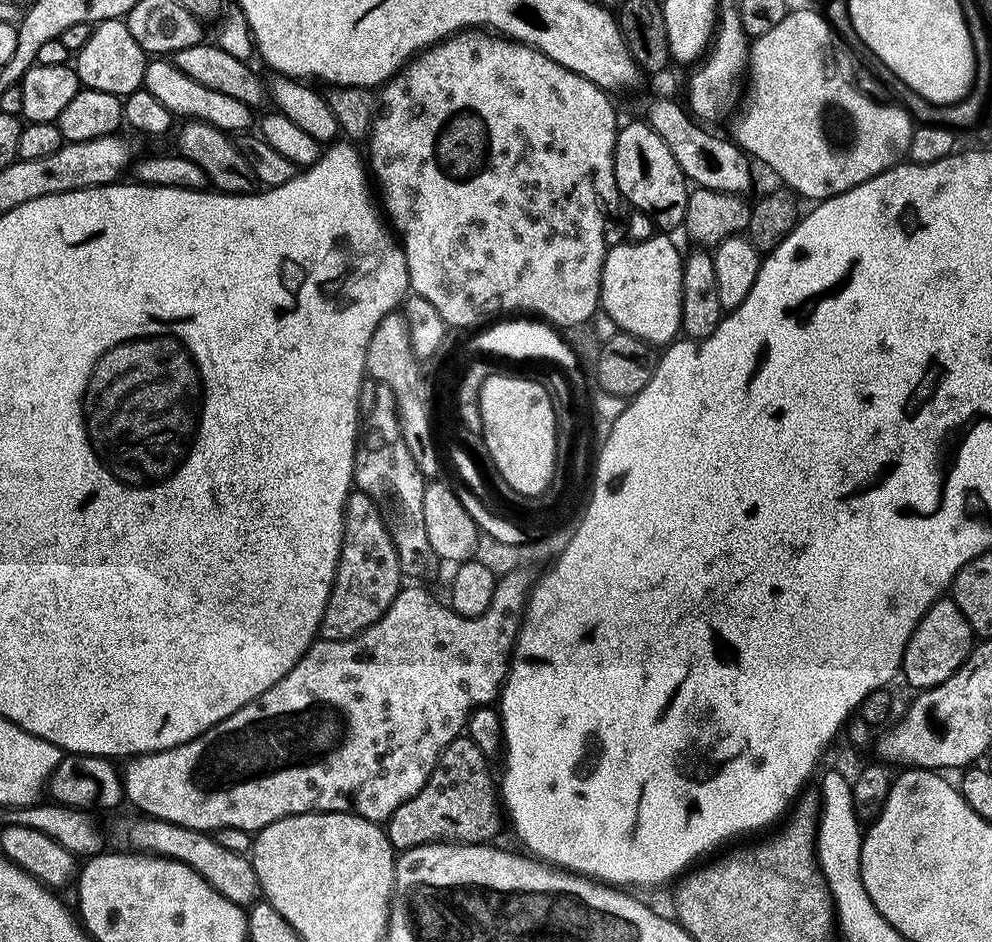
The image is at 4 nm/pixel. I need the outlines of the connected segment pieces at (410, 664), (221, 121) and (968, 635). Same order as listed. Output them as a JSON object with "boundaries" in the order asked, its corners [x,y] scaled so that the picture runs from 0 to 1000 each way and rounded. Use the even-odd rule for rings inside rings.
{"boundaries":[[[[518,606],[501,615],[497,635],[489,650],[482,655],[466,655],[447,643],[427,624],[404,623],[392,645],[376,663],[353,679],[331,680],[320,678],[306,692],[306,697],[290,712],[268,737],[256,741],[236,758],[232,758],[215,773],[209,773],[202,781],[180,790],[178,794],[168,794],[162,798],[151,798],[128,808],[123,815],[125,843],[128,852],[142,858],[149,868],[166,870],[184,879],[194,879],[207,885],[221,884],[223,879],[243,879],[255,885],[289,866],[299,866],[309,862],[356,862],[370,870],[389,873],[433,826],[446,796],[455,786],[459,786],[472,772],[472,762],[479,752],[495,748],[512,718],[516,689],[520,686],[520,674],[524,671],[524,659],[528,657],[528,643],[532,640],[534,615],[532,607]]],[[[169,62],[150,63],[145,80],[144,97],[155,100],[155,104],[159,104],[159,108],[163,108],[163,113],[167,113],[167,117],[171,117],[174,124],[206,127],[229,142],[245,141],[253,137],[256,132],[255,116],[240,108],[240,104],[232,104],[232,100],[220,100],[220,96],[212,96],[212,91],[196,87],[196,83],[183,79],[177,67]]],[[[959,635],[946,636],[938,643],[938,648],[933,648],[921,673],[917,673],[917,682],[913,682],[909,722],[911,718],[912,724],[923,730],[919,732],[946,728],[972,707],[981,687],[982,672],[978,660],[974,660],[970,648],[966,648],[966,643]]]]}

